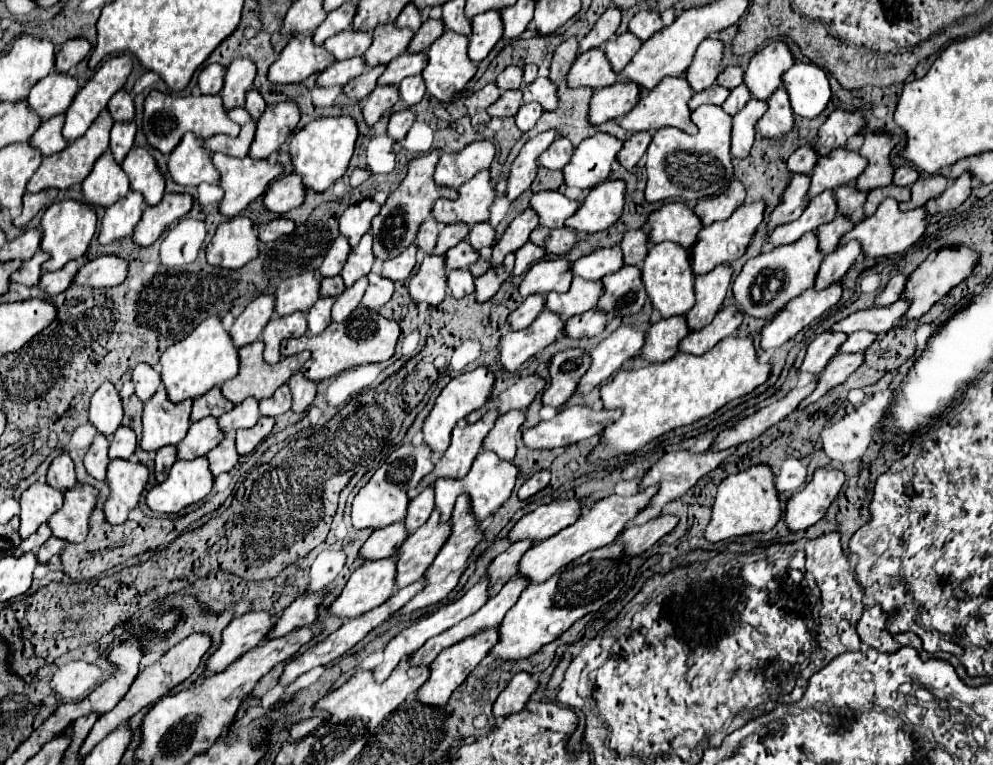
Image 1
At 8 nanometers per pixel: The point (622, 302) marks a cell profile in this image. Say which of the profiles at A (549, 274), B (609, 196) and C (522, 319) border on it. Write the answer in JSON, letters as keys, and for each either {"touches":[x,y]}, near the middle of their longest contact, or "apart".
{"A":"apart","B":"apart","C":"apart"}

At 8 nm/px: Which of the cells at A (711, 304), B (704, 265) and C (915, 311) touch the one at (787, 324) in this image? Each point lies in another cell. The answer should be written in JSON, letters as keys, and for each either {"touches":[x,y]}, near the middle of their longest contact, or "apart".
{"A":"apart","B":"apart","C":"apart"}

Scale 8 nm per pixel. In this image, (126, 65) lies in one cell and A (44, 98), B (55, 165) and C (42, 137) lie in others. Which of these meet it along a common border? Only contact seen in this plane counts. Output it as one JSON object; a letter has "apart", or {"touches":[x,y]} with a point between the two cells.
{"A":{"touches":[73,98]},"B":{"touches":[88,127]},"C":{"touches":[62,129]}}

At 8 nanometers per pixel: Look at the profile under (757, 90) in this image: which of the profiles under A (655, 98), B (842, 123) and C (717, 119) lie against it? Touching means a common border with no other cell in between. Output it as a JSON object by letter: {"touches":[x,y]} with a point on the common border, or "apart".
{"A":"apart","B":"apart","C":"apart"}

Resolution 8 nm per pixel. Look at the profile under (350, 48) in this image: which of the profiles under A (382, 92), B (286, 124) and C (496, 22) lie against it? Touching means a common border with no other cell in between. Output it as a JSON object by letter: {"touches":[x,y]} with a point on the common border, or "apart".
{"A":"apart","B":"apart","C":"apart"}

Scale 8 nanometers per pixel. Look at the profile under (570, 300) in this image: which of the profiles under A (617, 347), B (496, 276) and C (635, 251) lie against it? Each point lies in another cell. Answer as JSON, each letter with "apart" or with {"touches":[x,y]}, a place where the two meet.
{"A":"apart","B":"apart","C":"apart"}

